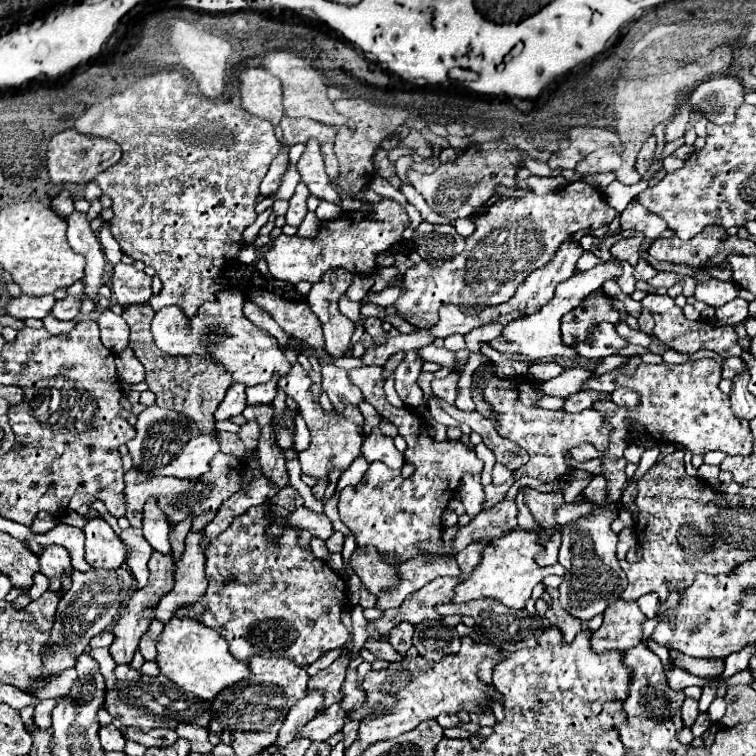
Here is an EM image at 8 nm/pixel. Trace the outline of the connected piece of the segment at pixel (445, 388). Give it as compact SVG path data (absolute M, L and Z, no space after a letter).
M451 371L443 379L433 379L431 389L433 389L435 395L445 399L447 403L455 403L455 399L457 399L457 381L459 381L459 373Z

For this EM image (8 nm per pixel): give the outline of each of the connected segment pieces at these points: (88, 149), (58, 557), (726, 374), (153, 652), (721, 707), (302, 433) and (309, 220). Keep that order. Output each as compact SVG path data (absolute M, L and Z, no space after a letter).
M67 129L63 133L57 133L49 141L49 149L47 149L49 177L51 177L51 183L57 183L57 185L89 183L97 177L97 173L109 169L119 159L121 159L121 147L115 141L101 139L101 137L83 137L75 129Z
M61 545L45 547L45 551L39 555L39 561L41 561L41 573L49 579L63 579L63 575L73 573L71 555Z
M729 357L723 363L723 379L733 379L737 373L743 371L743 367L747 367L747 363L741 357Z
M151 621L147 633L141 637L139 649L141 649L141 655L145 657L145 661L155 661L157 659L157 641L159 641L161 631L163 631L163 623Z
M716 698L710 705L708 713L709 713L709 722L710 725L720 723L719 721L722 719L726 712L726 703L722 698Z
M303 417L295 419L295 449L303 451L310 444L311 436L307 429L306 423L303 423Z
M309 211L309 213L305 215L305 219L303 219L303 223L299 225L297 237L309 239L309 237L315 237L317 231L319 231L319 219L317 219L317 215L315 215L313 211Z

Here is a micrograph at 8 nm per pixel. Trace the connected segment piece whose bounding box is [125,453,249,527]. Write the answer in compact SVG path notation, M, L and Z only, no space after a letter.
M217 453L211 461L211 469L205 475L201 475L199 479L177 479L177 477L155 477L155 479L151 479L141 470L133 467L129 473L125 473L127 519L135 527L141 525L141 511L143 511L147 497L157 499L157 505L165 513L167 521L173 525L177 525L179 521L185 521L185 519L195 519L207 511L215 513L227 497L231 497L235 491L249 485L247 481L243 481L243 473L245 473L245 465L239 465L239 457L231 455L231 453L229 455Z

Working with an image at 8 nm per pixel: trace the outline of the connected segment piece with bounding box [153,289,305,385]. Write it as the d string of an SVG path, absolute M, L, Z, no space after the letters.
M221 289L217 291L215 299L205 301L197 315L187 319L179 307L163 307L153 317L153 339L157 347L167 355L205 355L213 357L217 365L223 365L223 369L231 375L233 383L243 385L257 385L267 383L275 373L281 377L291 371L291 363L287 361L285 353L287 349L295 351L297 355L303 353L305 345L301 339L289 337L289 343L285 347L279 347L277 339L269 335L267 331L253 325L245 313L245 295L235 289Z

